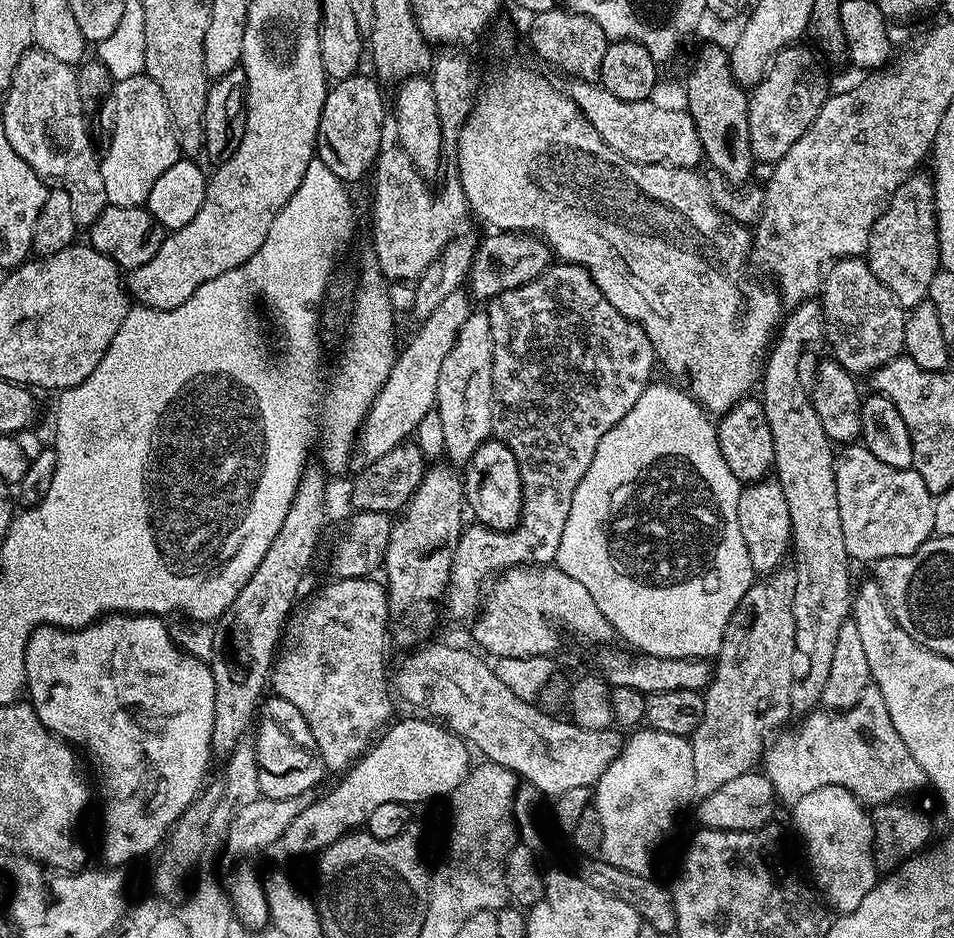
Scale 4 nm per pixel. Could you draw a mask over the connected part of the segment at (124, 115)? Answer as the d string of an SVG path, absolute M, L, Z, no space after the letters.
M146 74L135 76L134 78L126 78L119 81L114 88L114 100L116 96L116 125L112 128L112 141L108 144L108 153L103 153L100 169L102 170L102 182L106 182L106 198L111 206L130 206L138 208L148 203L148 195L154 186L154 182L158 182L158 178L162 178L162 174L166 174L166 170L170 170L170 166L174 166L174 162L181 159L180 144L176 140L176 129L172 127L172 119L168 113L166 106L166 98L162 98L162 90L158 90L158 82L154 82Z

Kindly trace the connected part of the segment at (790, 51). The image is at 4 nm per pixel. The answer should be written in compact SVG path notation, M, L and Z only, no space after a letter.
M786 46L772 57L767 72L751 89L748 96L748 121L750 122L750 146L757 161L782 160L786 150L806 134L814 122L818 110L828 100L830 89L822 69L816 65L813 49Z

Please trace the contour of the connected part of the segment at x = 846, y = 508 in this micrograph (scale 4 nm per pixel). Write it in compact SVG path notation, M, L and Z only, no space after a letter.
M857 442L847 445L843 449L844 452L839 453L838 459L835 461L836 465L836 489L838 490L838 514L842 518L842 538L844 545L848 551L849 557L853 561L856 560L872 560L871 562L879 562L881 560L889 560L895 556L905 556L914 550L918 550L918 546L922 546L922 542L926 542L932 537L936 531L934 526L934 514L936 513L936 501L934 494L930 490L926 490L926 482L922 482L922 474L918 474L916 469L910 468L895 468L888 466L886 462L882 462L879 458L874 458L874 454L870 454L870 450L864 447L863 443Z

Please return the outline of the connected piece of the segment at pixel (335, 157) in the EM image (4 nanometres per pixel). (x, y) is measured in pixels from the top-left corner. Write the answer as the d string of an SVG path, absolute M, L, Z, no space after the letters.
M357 74L335 81L328 89L328 97L318 122L316 156L326 166L326 170L330 170L330 174L345 182L360 180L363 176L365 179L376 167L376 160L386 144L384 96L380 93L381 85L369 76Z

